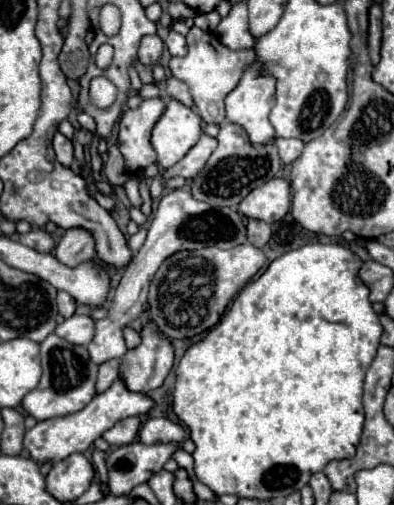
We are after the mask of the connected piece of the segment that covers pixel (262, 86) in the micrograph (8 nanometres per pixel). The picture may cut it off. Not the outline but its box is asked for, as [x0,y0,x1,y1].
[225,63,275,145]

